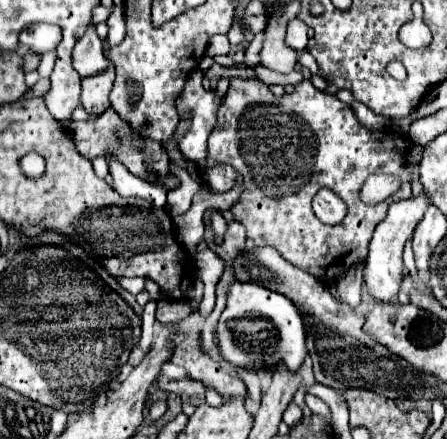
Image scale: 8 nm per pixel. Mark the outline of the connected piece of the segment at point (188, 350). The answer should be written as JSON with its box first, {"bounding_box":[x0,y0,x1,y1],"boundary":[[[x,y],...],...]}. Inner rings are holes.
{"bounding_box":[172,333,246,399],"boundary":[[[176,333],[174,337],[174,355],[172,363],[182,365],[188,375],[196,381],[202,381],[206,387],[216,389],[224,399],[246,399],[246,385],[242,379],[232,375],[232,371],[220,361],[210,359],[200,351],[200,335],[198,333]]]}

